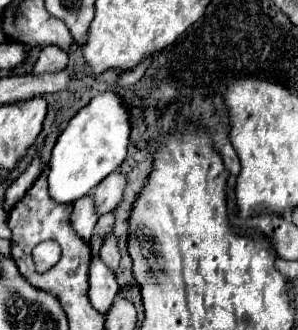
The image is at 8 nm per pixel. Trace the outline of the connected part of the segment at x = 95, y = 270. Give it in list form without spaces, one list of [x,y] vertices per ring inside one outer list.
[[[92,257],[90,263],[90,303],[94,305],[94,309],[98,309],[100,313],[106,313],[114,301],[114,297],[118,295],[120,287],[116,281],[116,273],[100,259],[100,257]]]

